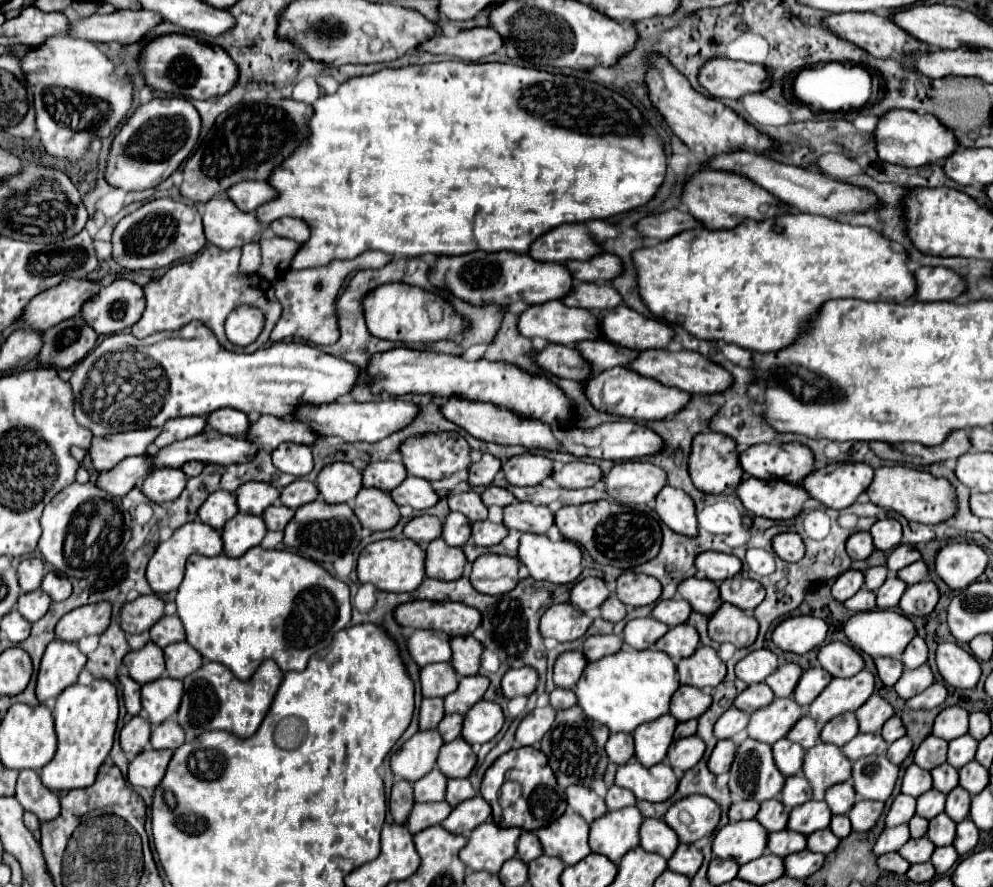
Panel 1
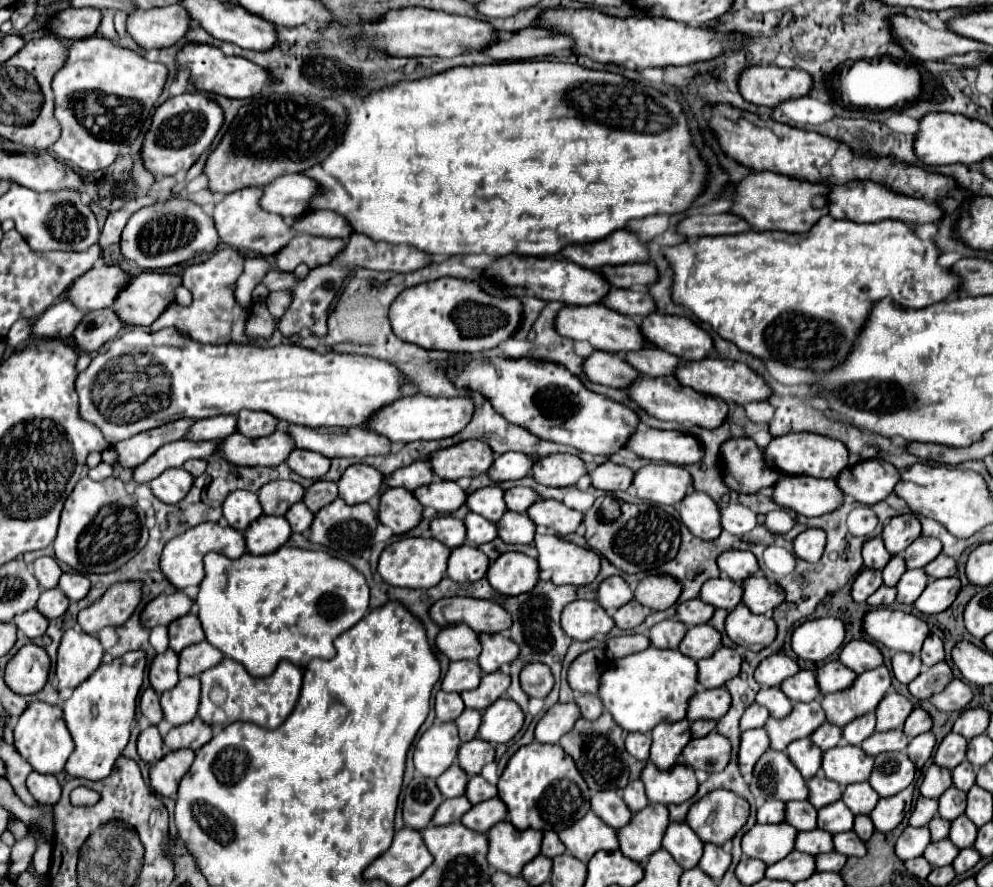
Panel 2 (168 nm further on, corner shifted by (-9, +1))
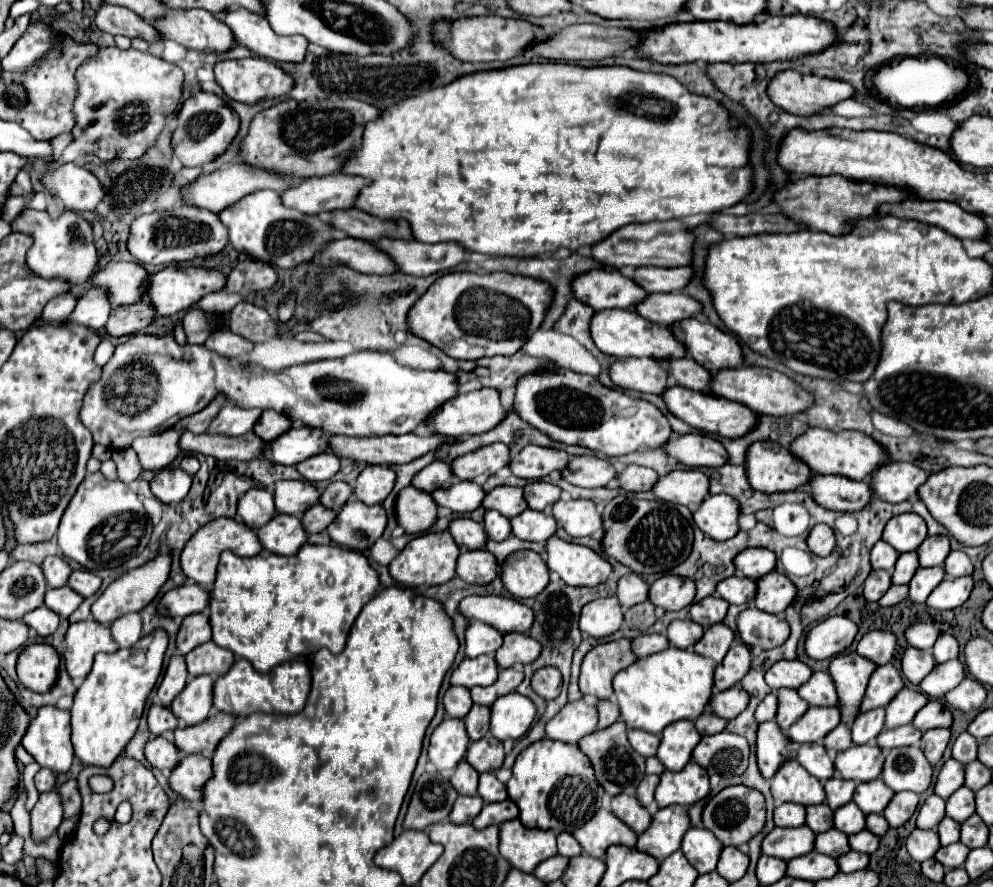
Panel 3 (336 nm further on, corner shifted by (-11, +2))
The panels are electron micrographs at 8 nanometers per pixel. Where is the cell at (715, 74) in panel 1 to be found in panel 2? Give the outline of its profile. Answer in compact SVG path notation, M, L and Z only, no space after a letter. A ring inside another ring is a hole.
M753 65L741 73L739 91L753 105L777 107L781 101L809 95L813 77L801 69Z

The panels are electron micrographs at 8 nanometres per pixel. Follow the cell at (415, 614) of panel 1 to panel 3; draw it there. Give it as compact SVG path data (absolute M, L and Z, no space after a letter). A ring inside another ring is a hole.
M467 596L459 604L459 612L467 620L479 620L495 630L503 632L525 632L531 628L531 608L513 600L499 596Z

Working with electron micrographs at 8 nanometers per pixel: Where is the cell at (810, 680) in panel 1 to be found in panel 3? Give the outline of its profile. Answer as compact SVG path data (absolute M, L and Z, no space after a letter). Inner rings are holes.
M853 652L835 656L831 660L829 674L835 682L839 704L843 710L853 712L859 708L873 668L875 664L871 664L869 660L863 660L859 654L853 654Z

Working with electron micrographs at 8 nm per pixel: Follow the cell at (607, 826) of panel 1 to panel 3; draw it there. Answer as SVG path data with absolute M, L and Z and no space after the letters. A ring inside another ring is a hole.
M683 806L659 808L653 814L649 828L637 836L635 848L661 862L665 860L665 856L679 850L683 832L687 832L689 826L691 824L687 816L687 808Z

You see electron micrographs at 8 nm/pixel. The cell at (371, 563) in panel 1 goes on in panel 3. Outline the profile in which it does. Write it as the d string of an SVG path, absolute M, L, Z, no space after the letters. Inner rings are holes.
M429 532L429 534L421 534L417 538L413 538L389 564L389 574L393 576L393 580L397 580L399 584L405 586L439 586L445 584L447 580L451 580L455 576L455 564L457 564L457 556L459 556L459 548L453 542L451 536L447 536L447 532Z

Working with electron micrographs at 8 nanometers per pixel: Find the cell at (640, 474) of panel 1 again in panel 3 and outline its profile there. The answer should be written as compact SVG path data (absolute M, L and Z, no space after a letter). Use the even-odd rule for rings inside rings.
M673 470L653 486L653 494L659 500L683 504L689 510L695 510L703 502L707 492L707 476L701 470Z

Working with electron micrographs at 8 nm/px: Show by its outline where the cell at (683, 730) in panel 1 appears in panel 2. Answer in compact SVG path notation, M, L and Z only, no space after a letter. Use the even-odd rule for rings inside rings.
M693 721L691 733L693 733L693 737L705 737L711 731L715 731L715 727L717 727L717 721Z

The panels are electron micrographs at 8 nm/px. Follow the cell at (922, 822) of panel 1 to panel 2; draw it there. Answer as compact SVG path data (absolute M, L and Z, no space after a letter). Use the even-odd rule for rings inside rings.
M933 817L933 821L929 823L929 829L931 829L931 839L933 841L941 841L949 835L949 821L941 819L941 817Z

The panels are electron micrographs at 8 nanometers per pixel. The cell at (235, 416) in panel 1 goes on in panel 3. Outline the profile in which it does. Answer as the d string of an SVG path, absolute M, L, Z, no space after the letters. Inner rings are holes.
M263 410L253 432L261 440L267 442L267 440L275 440L275 436L281 436L283 432L287 432L287 428L291 428L291 420L287 420L287 416L279 414L275 410Z

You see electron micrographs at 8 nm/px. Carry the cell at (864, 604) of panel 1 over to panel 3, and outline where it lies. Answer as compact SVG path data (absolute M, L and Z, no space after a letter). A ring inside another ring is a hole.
M891 586L879 600L879 606L893 606L901 602L905 596L907 596L907 586Z

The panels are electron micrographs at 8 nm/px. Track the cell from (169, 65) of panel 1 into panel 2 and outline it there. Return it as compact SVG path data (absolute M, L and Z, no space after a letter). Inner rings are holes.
M197 43L185 45L177 55L177 63L179 63L179 67L189 65L191 81L195 83L195 87L199 91L217 93L217 95L231 97L231 99L253 97L263 89L263 85L271 83L271 79L273 79L273 77L269 77L269 71L265 67L253 65L251 61L247 61L243 57L235 57L235 55L227 57L219 47L211 47L211 45L197 45Z

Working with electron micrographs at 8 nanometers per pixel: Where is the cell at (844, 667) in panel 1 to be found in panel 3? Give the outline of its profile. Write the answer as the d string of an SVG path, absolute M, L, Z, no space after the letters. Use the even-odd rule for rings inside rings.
M881 630L869 632L859 640L855 652L879 666L887 664L895 652L895 636L891 632L881 632Z

